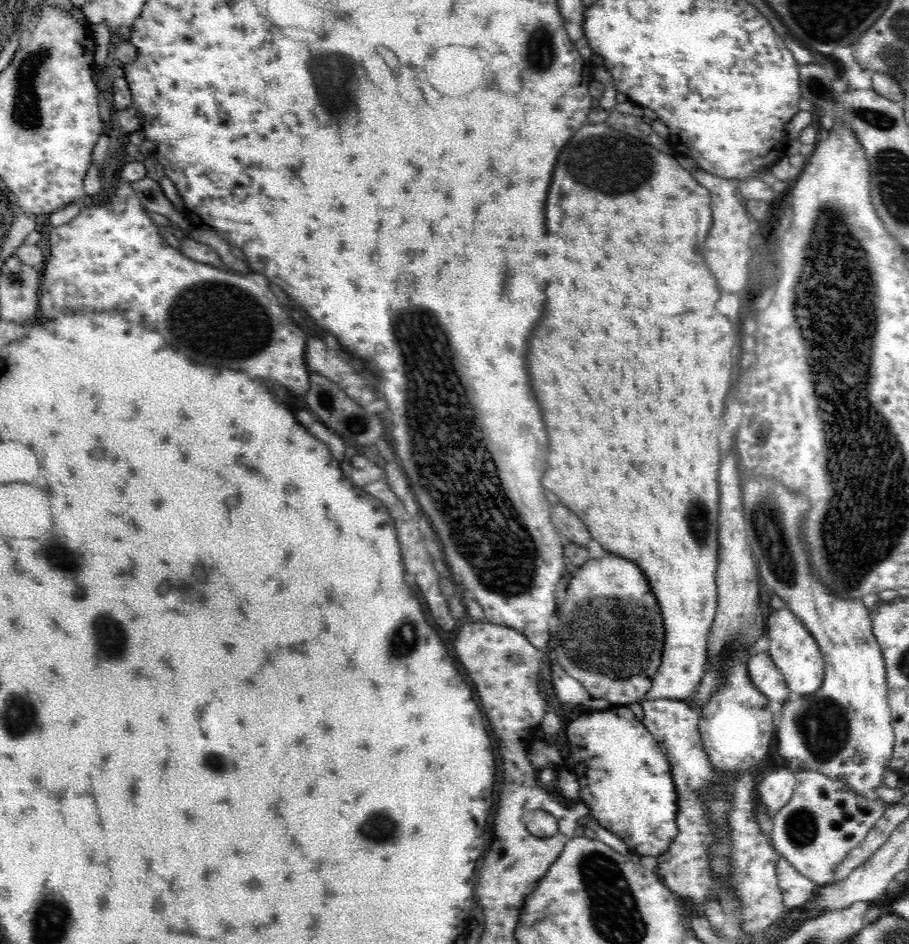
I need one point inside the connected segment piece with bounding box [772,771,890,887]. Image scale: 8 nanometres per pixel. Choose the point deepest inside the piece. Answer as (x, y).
(823, 822)

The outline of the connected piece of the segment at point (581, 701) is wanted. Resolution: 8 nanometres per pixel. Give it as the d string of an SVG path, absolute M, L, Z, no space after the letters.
M552 664L552 683L561 704L578 707L582 713L616 707L607 700L594 698L579 680L572 678L558 664Z

